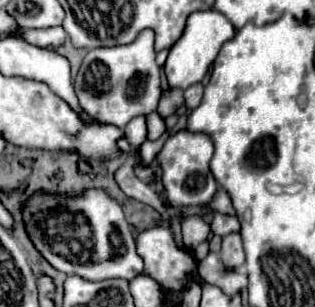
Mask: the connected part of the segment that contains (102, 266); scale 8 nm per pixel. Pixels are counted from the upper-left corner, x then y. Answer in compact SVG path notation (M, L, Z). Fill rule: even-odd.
M101 187L85 189L79 195L49 195L47 191L35 191L21 205L21 215L35 249L57 271L79 275L87 281L117 277L129 281L143 271L125 213L121 205Z

